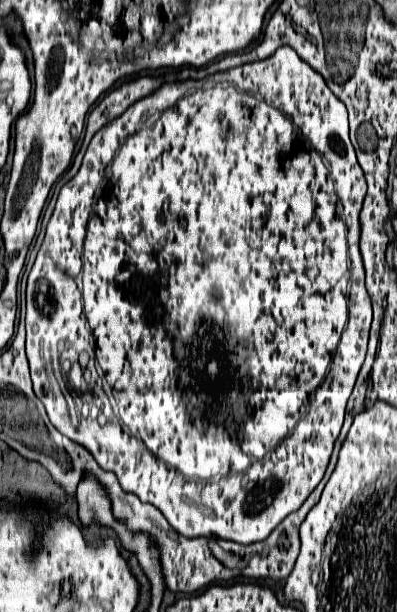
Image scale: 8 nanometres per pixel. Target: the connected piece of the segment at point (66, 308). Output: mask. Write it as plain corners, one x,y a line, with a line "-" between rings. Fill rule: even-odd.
279,47
271,57
263,61
219,71
199,81
187,79
163,83
141,101
135,101
123,115
107,123
91,139
79,173
61,189
57,197
55,211
47,223
43,245
27,279
27,359
33,391
45,405
51,423
65,437
83,445
95,457
101,469
115,473
123,491
135,493
143,503
155,505
179,535
213,535
241,545
251,545
267,539
269,533
289,513
297,511
303,505
309,493
323,479
333,443
339,437
343,425
345,405
365,361
373,317
359,249
359,211
366,193
367,183
363,169
357,163
355,149
349,139
345,105
331,93
323,77
291,47
-
81,271
83,289
79,289
75,283
75,277
-
96,366
101,367
105,373
104,383
97,374

